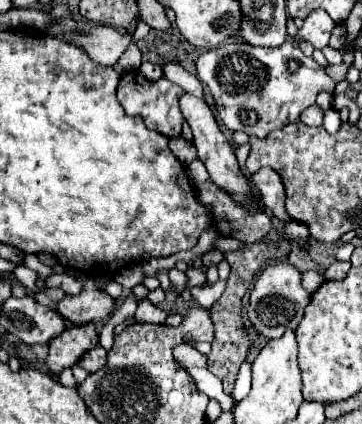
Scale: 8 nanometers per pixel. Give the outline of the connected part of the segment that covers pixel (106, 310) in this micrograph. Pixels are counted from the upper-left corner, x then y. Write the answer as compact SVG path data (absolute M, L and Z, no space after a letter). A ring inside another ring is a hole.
M80 277L80 279L84 281L84 291L80 295L66 295L64 301L60 301L60 305L56 307L56 311L66 321L76 325L108 321L116 309L116 299L96 289L92 279L86 279L86 277Z

